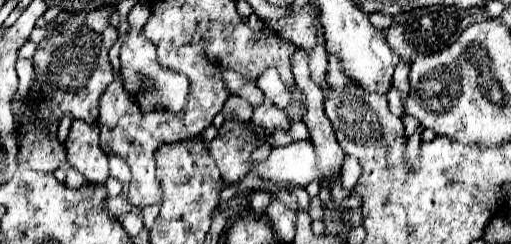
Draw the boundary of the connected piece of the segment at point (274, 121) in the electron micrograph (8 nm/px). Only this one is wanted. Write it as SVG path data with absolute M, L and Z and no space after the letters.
M264 99L262 105L256 105L254 107L254 113L252 113L252 121L268 131L274 131L276 127L278 129L288 129L290 127L290 121L288 121L288 115L280 109L276 109L272 105L270 99Z

